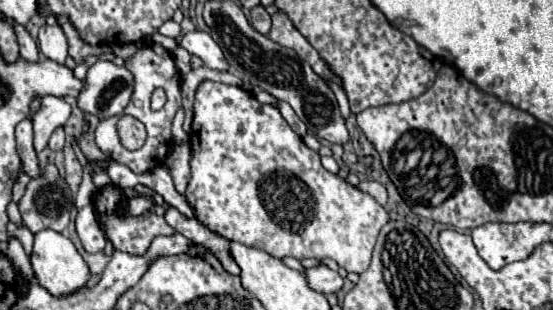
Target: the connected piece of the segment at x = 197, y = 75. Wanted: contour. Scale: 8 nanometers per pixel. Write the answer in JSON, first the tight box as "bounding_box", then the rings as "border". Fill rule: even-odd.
{"bounding_box":[181,68,245,132],"border":[[[197,68],[197,70],[191,70],[189,74],[183,76],[181,80],[181,94],[183,94],[183,110],[185,110],[185,124],[183,124],[183,130],[185,132],[191,132],[191,120],[193,120],[193,96],[195,96],[195,90],[197,86],[203,82],[203,80],[215,80],[215,82],[225,82],[225,84],[235,84],[235,86],[243,86],[245,82],[231,74],[229,70],[211,70],[211,68]]]}

